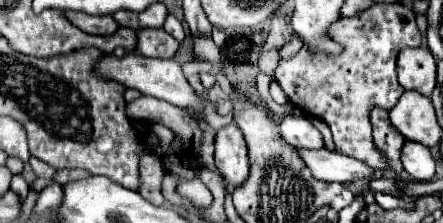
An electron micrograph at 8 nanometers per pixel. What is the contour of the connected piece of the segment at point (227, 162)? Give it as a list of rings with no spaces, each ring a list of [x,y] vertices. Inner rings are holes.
[[[235,124],[223,126],[215,136],[215,164],[231,188],[241,186],[249,176],[247,144]]]

